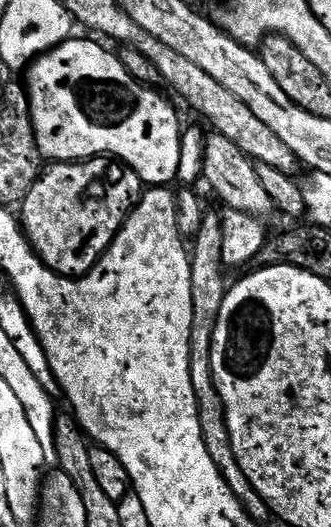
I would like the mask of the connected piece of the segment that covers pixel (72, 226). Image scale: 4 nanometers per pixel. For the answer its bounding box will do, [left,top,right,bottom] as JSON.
[22,155,141,277]

